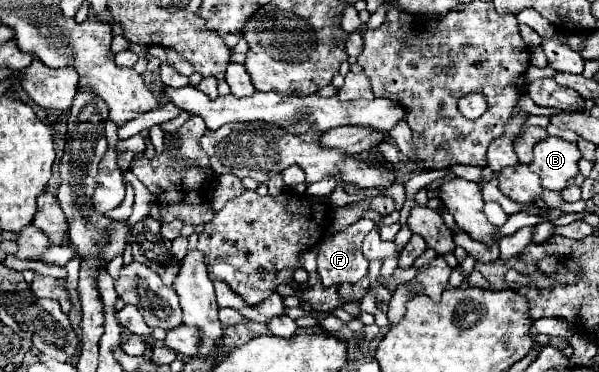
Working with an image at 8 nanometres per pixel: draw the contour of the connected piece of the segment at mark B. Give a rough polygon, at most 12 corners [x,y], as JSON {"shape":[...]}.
{"shape":[[547,138],[529,168],[561,192],[579,174],[575,142]]}

